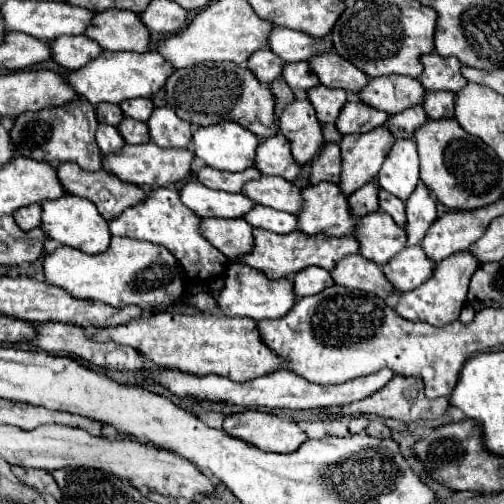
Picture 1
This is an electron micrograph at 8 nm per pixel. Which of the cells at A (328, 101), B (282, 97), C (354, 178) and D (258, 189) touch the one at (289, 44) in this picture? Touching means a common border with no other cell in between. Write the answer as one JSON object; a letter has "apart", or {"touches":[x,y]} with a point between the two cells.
{"A":"apart","B":"apart","C":"apart","D":"apart"}

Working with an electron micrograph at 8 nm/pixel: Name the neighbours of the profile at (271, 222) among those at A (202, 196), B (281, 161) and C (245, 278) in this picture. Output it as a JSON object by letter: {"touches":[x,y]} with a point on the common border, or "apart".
{"A":{"touches":[250,210]},"B":"apart","C":"apart"}

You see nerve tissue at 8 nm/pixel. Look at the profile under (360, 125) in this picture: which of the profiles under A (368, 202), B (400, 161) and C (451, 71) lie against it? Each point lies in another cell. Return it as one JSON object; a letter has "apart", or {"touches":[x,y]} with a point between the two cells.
{"A":"apart","B":"apart","C":"apart"}

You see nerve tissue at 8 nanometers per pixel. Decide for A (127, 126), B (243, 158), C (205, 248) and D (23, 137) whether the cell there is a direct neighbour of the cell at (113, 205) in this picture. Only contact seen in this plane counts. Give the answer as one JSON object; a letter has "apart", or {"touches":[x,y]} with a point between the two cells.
{"A":"apart","B":"apart","C":{"touches":[130,207]},"D":{"touches":[80,166]}}

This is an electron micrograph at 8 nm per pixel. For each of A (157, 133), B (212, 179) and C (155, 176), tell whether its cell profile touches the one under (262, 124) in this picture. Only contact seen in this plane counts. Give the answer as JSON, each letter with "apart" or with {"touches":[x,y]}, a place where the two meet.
{"A":{"touches":[180,116]},"B":"apart","C":"apart"}

